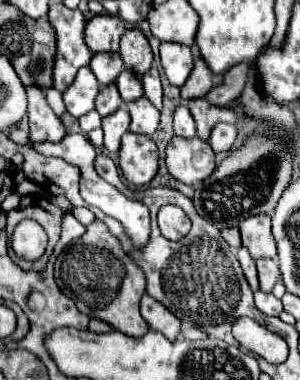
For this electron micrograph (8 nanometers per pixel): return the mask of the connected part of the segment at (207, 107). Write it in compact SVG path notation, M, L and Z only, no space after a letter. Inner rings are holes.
M192 99L188 101L188 109L196 121L198 127L198 137L202 141L208 141L210 131L216 123L224 121L224 123L236 123L238 115L232 109L226 107L214 107L210 103L206 103L206 99Z

